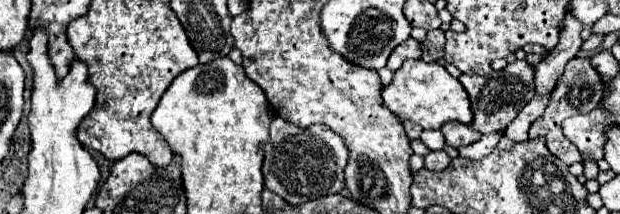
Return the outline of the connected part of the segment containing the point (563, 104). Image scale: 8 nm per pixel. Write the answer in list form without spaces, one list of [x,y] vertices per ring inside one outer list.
[[[572,58],[568,64],[566,64],[566,70],[564,74],[558,78],[554,90],[552,90],[552,96],[548,100],[548,106],[544,110],[544,114],[540,118],[536,118],[530,126],[530,138],[540,138],[544,136],[546,138],[546,148],[556,156],[560,158],[564,164],[574,164],[574,162],[582,162],[582,156],[580,152],[576,150],[576,146],[572,146],[572,142],[568,142],[560,130],[560,124],[564,118],[568,116],[574,116],[574,114],[582,114],[582,112],[590,112],[598,106],[600,98],[604,94],[604,84],[600,80],[600,74],[596,72],[596,68],[592,66],[590,58]]]

